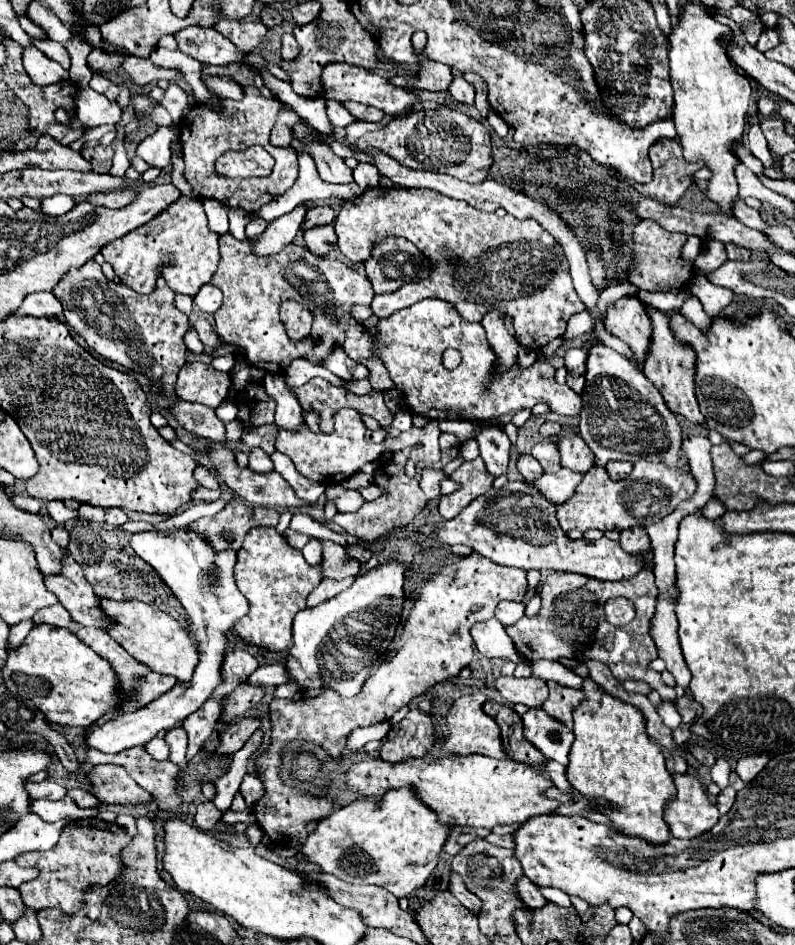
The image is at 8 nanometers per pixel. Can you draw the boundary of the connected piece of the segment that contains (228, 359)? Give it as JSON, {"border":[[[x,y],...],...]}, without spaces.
{"border":[[[226,354],[226,356],[220,356],[220,358],[212,358],[212,366],[214,366],[216,370],[230,372],[232,366],[234,366],[234,354]]]}

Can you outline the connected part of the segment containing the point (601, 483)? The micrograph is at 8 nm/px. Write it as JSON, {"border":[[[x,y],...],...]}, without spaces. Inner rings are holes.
{"border":[[[636,462],[634,470],[624,480],[612,480],[602,466],[590,468],[582,482],[576,486],[576,492],[564,504],[558,504],[558,520],[560,526],[568,530],[590,530],[598,528],[602,532],[616,530],[622,532],[630,526],[648,526],[656,520],[668,516],[684,498],[690,498],[696,490],[696,482],[686,468],[666,468],[652,462]],[[644,468],[644,470],[642,470]]]}

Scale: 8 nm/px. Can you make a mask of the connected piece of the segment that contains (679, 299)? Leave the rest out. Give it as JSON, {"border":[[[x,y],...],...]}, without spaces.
{"border":[[[638,292],[638,300],[646,304],[648,308],[658,308],[660,312],[668,312],[668,308],[680,308],[686,300],[688,292],[666,292],[666,294],[650,294],[650,292]]]}

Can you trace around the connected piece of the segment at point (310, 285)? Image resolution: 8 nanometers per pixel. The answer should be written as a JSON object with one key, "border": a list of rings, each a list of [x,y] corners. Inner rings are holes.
{"border":[[[226,232],[220,236],[220,262],[210,284],[220,288],[224,294],[222,306],[214,312],[218,336],[244,348],[252,366],[282,374],[290,362],[300,356],[306,356],[310,362],[318,364],[318,360],[330,352],[330,344],[338,340],[344,344],[346,354],[352,360],[368,368],[374,390],[386,392],[392,388],[384,364],[370,352],[372,334],[366,334],[364,326],[360,326],[356,320],[350,320],[354,304],[368,306],[374,298],[370,280],[358,270],[348,268],[340,260],[316,256],[298,244],[288,244],[278,254],[258,256],[254,254],[250,240],[236,240],[230,232]],[[282,300],[298,300],[300,304],[314,308],[314,328],[310,338],[294,342],[286,336],[278,318],[278,304]]]}

